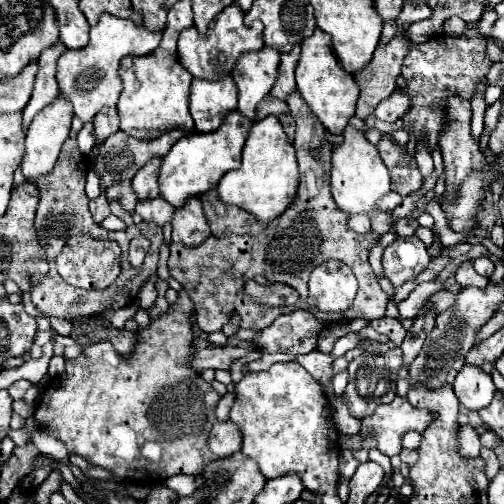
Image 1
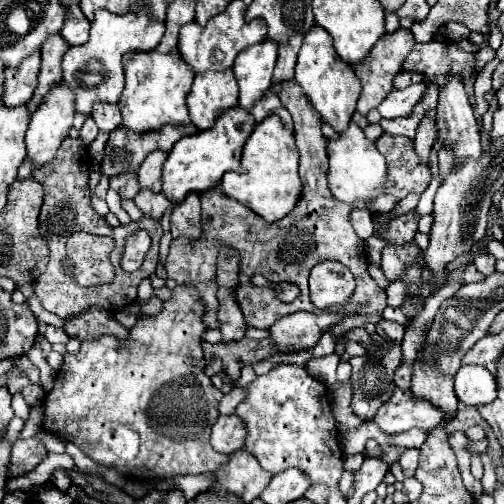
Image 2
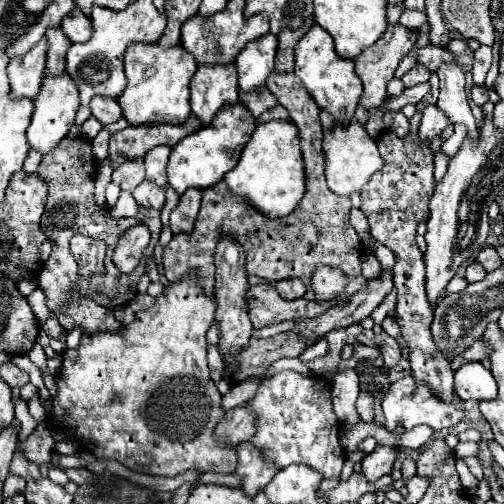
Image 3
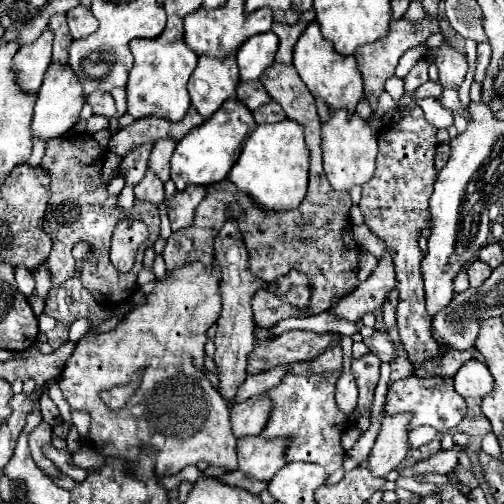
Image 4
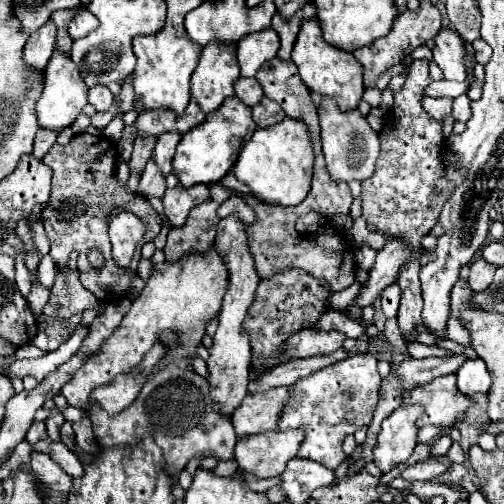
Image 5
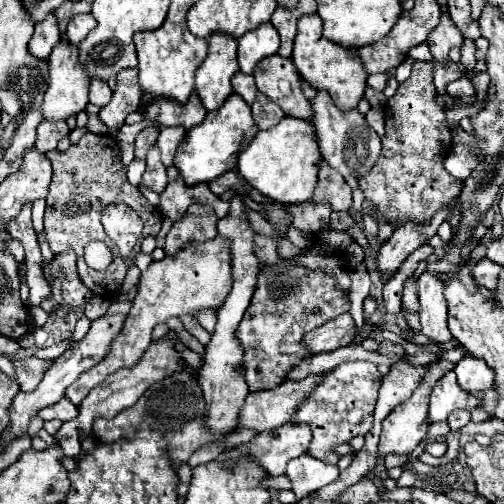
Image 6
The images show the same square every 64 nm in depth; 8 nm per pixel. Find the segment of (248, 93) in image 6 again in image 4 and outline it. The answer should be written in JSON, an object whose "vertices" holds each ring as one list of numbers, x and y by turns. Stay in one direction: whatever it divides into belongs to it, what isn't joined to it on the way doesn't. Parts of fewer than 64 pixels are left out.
{"vertices":[[254,80,254,82,240,82,236,92,238,92,238,100,242,104,246,104,250,110,256,110,256,108,260,108,262,104,266,104,270,100,266,88,258,80]]}

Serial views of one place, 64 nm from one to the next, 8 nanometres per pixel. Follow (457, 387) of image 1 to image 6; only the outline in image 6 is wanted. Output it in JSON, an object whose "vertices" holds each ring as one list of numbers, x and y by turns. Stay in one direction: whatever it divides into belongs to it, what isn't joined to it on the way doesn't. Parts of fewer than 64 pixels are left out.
{"vertices":[[464,356,456,364,454,372,458,376,460,388,466,392,482,392,494,386,494,370,484,360,478,360,474,356]]}

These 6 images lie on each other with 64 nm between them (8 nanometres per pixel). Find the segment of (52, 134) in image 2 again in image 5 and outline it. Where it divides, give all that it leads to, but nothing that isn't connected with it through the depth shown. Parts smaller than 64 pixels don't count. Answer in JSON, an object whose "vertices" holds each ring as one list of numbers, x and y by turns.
{"vertices":[[54,50,48,66,46,66,46,86,42,92,42,98,36,104,36,112,38,112,38,126,42,128,50,128,50,130,62,130,66,126,70,126,76,116,82,112,82,108,88,104,86,100,86,84,80,78,80,68,70,60,70,56,66,52,58,52]]}

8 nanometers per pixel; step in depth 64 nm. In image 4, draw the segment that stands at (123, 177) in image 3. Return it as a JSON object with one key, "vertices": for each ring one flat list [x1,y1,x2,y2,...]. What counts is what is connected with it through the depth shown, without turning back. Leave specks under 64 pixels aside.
{"vertices":[[140,144,124,156,124,160,120,164,120,172,124,174,126,184,138,184,144,178,150,152,152,152,152,144]]}

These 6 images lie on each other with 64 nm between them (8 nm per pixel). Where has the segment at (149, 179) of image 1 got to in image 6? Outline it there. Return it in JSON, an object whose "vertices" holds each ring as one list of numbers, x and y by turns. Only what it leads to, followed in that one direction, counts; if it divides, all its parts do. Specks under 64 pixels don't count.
{"vertices":[[166,126,166,128,160,128,160,136,158,136,158,148,162,152,162,162,164,166,170,166,172,160,174,160,174,154,176,154,176,148,178,144,182,142,186,134,186,128,182,126]]}

